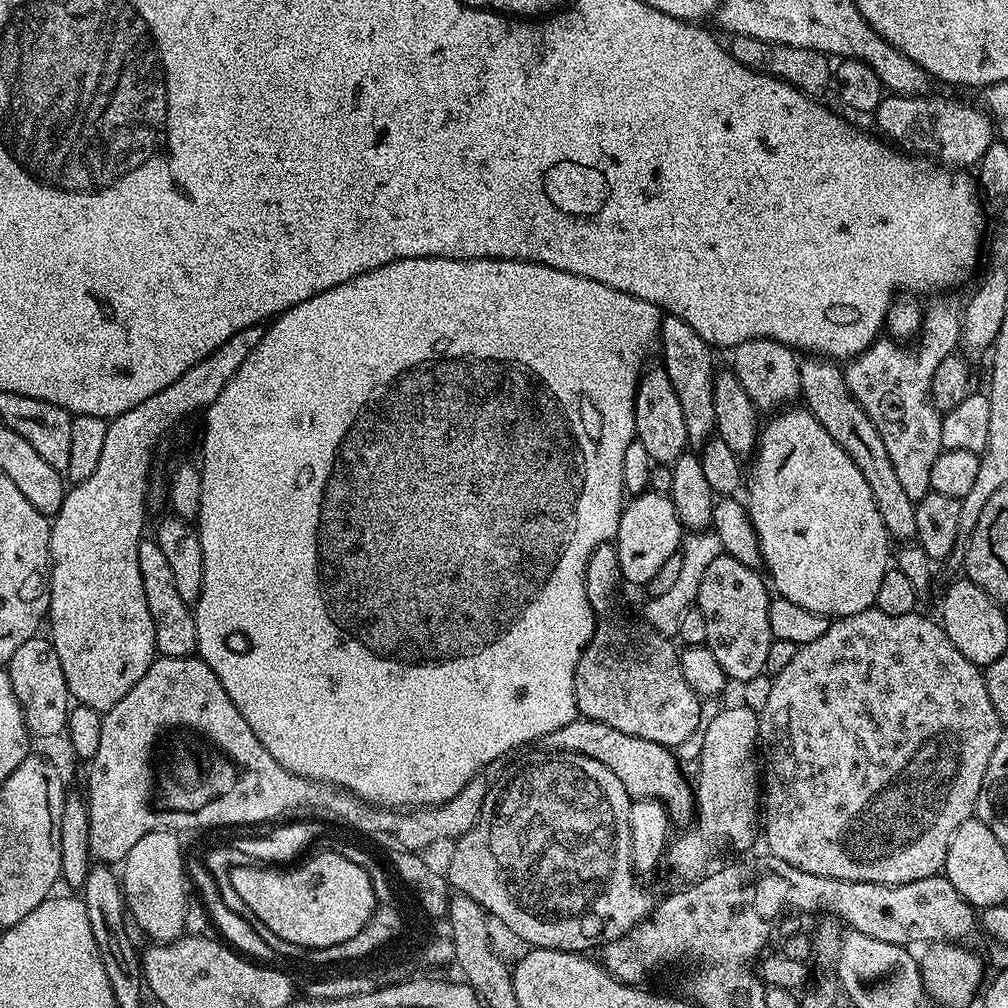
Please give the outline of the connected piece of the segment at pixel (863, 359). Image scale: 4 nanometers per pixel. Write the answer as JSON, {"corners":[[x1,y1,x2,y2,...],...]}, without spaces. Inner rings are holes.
{"corners":[[948,298,933,299,936,301,923,309,923,328,911,346,891,338,877,338,862,355,847,361,844,368,846,384,852,396,863,406,866,414,870,414,870,422,878,426,878,434,882,434,882,442,886,442,886,450,890,453,890,462,894,462,894,471,902,482,902,490,906,490,906,494,910,494,910,498,915,501,932,491,930,470,934,470,934,458,938,458,942,450,942,416,930,395,932,379,938,364,953,355,960,342,961,301,944,299]]}

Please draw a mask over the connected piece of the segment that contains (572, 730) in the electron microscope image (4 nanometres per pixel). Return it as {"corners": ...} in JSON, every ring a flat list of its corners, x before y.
{"corners":[[577,718,566,726,554,730,546,737,549,749,557,752,577,752,586,758,594,758,611,770,618,782,626,786,626,794,633,800,654,798,661,800,666,806,668,817,673,825,688,826,696,815,696,798,693,785,688,785,680,764,676,761,677,753,671,748,664,748,658,742,646,742,646,738,634,738,630,734,622,734,622,730,614,730,614,726,606,726,597,720]]}

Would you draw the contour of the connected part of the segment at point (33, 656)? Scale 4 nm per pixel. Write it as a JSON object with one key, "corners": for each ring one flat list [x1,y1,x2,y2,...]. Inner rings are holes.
{"corners":[[37,634,31,636,8,659,6,671,14,686,14,694,22,706,24,721,29,733,36,736,56,736,68,726,70,697,66,678,62,674,62,662,58,662,58,650,54,650,51,639]]}

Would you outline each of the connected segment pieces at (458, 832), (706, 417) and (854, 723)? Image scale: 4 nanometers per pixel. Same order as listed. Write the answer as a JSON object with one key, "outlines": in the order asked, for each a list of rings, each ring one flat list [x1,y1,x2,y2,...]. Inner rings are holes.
{"outlines":[[[193,654,182,658,160,656,153,660,150,670,138,678,134,690,122,698,111,710,103,713,102,739,98,742,98,754,87,765,88,768,88,817,90,818,90,850,99,863,109,866,119,865,130,854,130,849,146,834,164,830,181,830,180,828,224,828,227,824,264,824,267,820,276,822,283,812,291,808,313,808,316,812,325,812,333,816,340,824,349,824,356,832,369,836,376,844,399,846,417,854,423,848,436,844,439,840,455,842,459,840,474,822,478,822,482,802,493,786,494,776,491,771,480,772,454,798,445,804,435,806,416,806,411,810,381,808,361,800,347,788,338,788,335,784,323,784,320,780,311,780,294,774,282,767,258,742,254,730,246,726,246,718,238,714,238,706,230,702,230,694,222,686,218,674,206,666,199,655],[180,724,188,732,188,744,164,744,164,760,176,764,176,776,164,772,164,800,156,804,156,760,160,760,160,748,156,748,156,736,164,728]],[[671,314,665,315,660,321,658,346,662,348,662,367,681,403,689,443,702,446,715,431,713,378,716,366,712,358,713,349,686,322]],[[876,607,858,614,833,619,826,634,815,642,797,647,794,659,782,671,771,677,768,697,758,708,758,752,762,757,762,836,768,839,767,851,790,862,798,870,818,874,826,878,838,878,850,882,878,882,879,884,905,884,918,882,918,878,930,878,943,869,946,850,950,850,950,838,962,822,973,819,976,799,982,790,982,778,986,778,986,766,990,766,990,754,998,746,1002,725,990,694,986,694,986,682,981,665,970,662,944,632,935,619,920,616,919,611,910,614,882,614]]]}

